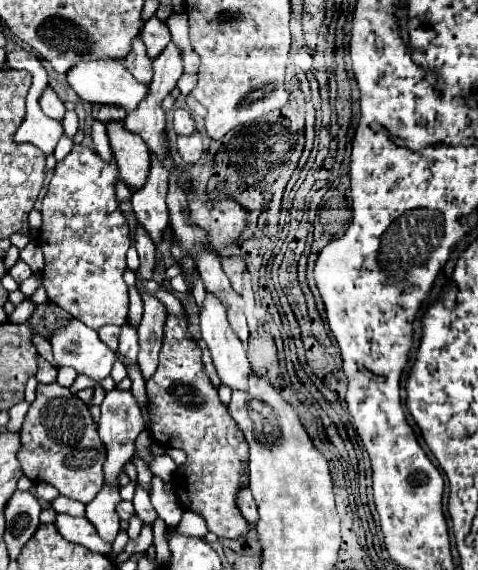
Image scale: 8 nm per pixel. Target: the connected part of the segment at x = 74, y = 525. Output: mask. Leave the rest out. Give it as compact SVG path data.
M58 514L56 518L56 528L58 532L74 544L80 544L92 552L102 552L108 554L110 552L110 544L106 544L98 532L94 532L94 526L86 520L86 518L74 518L68 514Z

